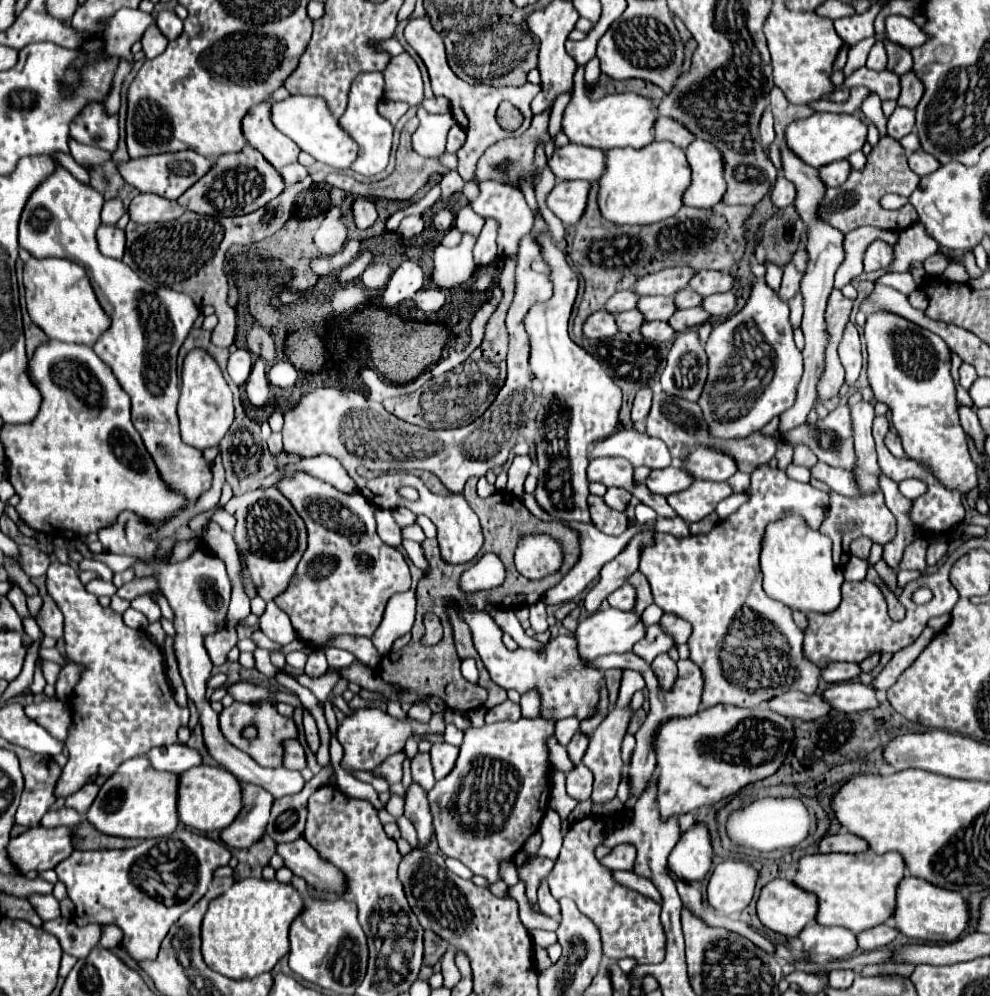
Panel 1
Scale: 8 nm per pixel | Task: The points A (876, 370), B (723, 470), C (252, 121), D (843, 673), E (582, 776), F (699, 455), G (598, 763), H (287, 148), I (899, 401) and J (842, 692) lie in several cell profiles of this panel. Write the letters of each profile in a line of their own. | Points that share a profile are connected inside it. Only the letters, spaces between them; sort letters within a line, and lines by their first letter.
A I
B F
C H
D
E
G
J

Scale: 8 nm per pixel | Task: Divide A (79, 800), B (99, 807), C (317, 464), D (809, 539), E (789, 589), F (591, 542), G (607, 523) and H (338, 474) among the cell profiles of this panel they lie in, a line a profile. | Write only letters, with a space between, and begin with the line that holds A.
A
B
C H
D E
F
G

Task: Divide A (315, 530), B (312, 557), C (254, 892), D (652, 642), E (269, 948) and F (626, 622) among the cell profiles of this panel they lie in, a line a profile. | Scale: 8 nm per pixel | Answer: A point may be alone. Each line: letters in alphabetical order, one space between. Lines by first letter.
A B
C E
D
F

